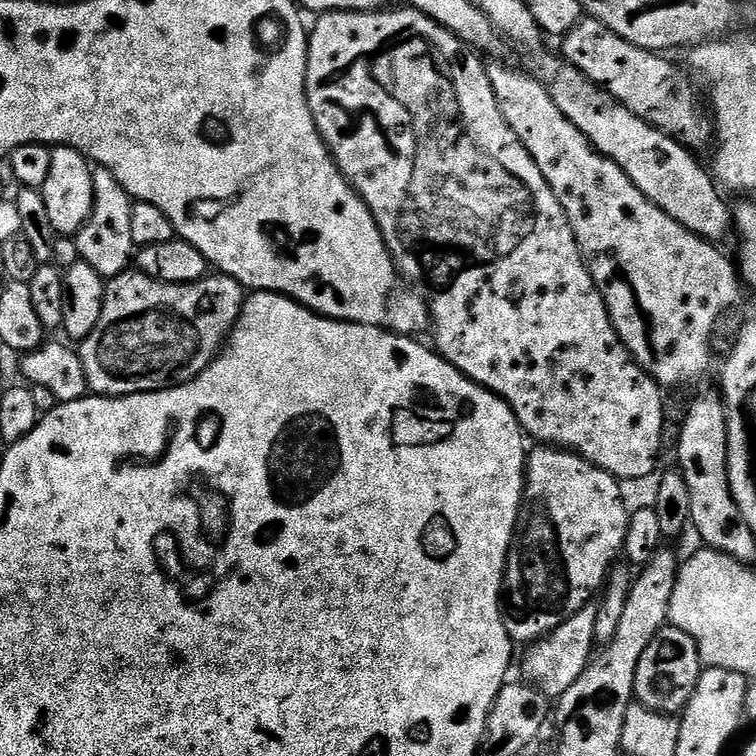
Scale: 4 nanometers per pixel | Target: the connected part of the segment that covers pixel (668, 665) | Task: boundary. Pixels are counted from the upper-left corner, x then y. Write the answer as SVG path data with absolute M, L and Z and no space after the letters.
M665 626L650 646L646 646L646 654L642 654L638 662L638 670L634 674L635 699L655 712L683 713L694 694L694 686L698 686L701 671L702 661L696 640L682 630Z

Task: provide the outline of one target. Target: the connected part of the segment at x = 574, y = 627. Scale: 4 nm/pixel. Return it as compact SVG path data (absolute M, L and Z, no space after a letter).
M589 602L585 608L578 610L578 614L574 614L566 622L562 622L562 626L558 626L549 634L549 636L542 637L541 640L537 640L535 644L527 645L526 651L528 652L524 656L524 661L519 661L518 672L520 672L527 683L532 684L538 689L541 694L549 698L559 698L563 692L570 690L570 686L574 686L574 682L578 682L578 678L583 672L588 669L590 661L593 659L594 645L596 644L596 635L594 634L594 622L596 621L597 605Z

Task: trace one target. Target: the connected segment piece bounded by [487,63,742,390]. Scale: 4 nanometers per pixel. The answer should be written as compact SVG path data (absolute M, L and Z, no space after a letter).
M489 63L487 70L494 98L498 98L498 110L502 110L502 118L506 118L510 130L518 134L518 142L526 146L538 170L542 170L542 178L546 178L550 190L554 190L620 341L661 389L669 390L686 383L688 360L692 364L700 360L698 349L692 348L688 352L688 340L702 339L704 332L715 326L716 319L740 300L742 281L737 267L716 249L719 247L715 243L686 230L674 222L670 214L654 206L654 202L650 202L634 182L630 182L628 175L613 160L603 156L581 134L578 126L574 126L574 122L554 106L554 98L550 98L548 89L535 75L527 71L515 72L504 64Z

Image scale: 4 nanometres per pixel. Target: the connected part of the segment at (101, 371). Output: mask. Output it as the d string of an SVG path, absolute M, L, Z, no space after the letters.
M129 270L111 277L104 290L104 305L102 318L98 318L98 326L94 326L94 334L90 334L79 345L78 351L82 358L82 366L86 366L88 387L98 396L133 396L139 392L161 392L164 388L177 388L180 384L188 384L206 370L209 364L216 359L222 345L227 341L228 334L236 325L236 319L244 311L246 289L232 276L223 274L209 274L204 279L193 284L160 284L139 270Z

